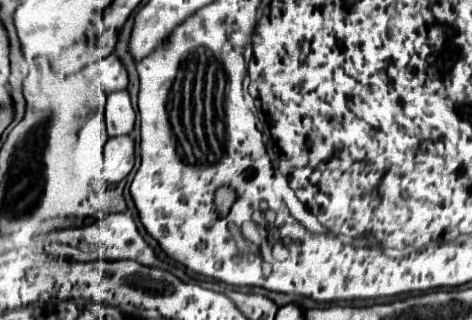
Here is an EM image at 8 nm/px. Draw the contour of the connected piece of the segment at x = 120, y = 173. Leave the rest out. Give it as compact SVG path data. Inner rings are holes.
M130 136L108 138L104 146L104 178L110 184L122 182L134 168L134 140Z

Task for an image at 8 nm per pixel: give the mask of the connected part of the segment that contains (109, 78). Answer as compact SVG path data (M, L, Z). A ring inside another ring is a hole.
M108 56L100 62L100 76L98 78L100 78L100 86L106 94L126 90L126 86L128 86L128 74L116 56Z

